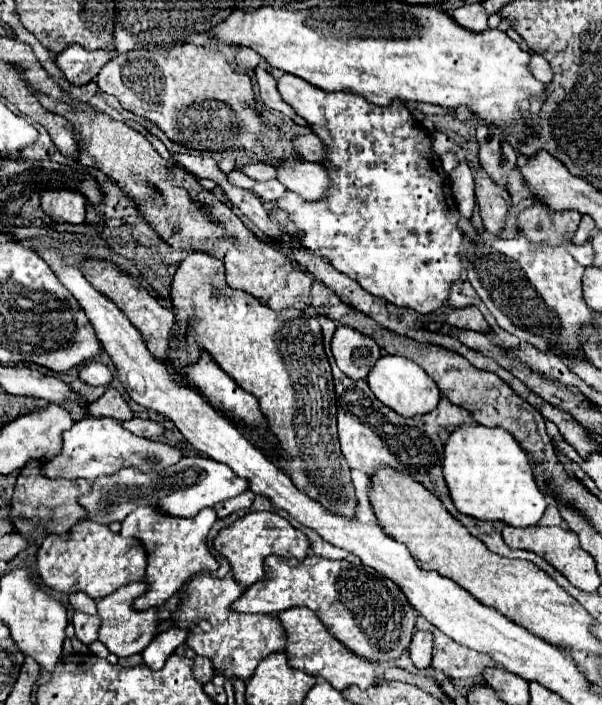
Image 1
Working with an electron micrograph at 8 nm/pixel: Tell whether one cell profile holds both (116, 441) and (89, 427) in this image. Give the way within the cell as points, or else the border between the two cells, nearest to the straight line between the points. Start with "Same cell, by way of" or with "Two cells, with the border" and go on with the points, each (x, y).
Same cell, by way of (95, 441)

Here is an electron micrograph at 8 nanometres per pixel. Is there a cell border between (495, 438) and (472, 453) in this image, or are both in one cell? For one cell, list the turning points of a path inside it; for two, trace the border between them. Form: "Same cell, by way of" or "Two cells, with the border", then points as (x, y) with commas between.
Same cell, by way of (482, 442)

